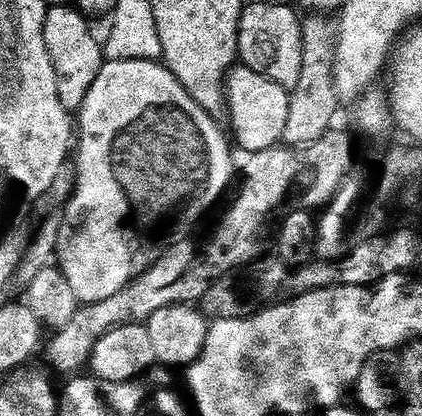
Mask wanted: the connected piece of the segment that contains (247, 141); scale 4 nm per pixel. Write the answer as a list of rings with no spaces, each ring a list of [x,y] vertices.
[[[233,65],[224,80],[224,97],[226,122],[232,125],[232,130],[236,133],[236,142],[244,149],[244,152],[270,148],[283,139],[288,91],[274,84],[274,80],[254,72],[249,66]]]

